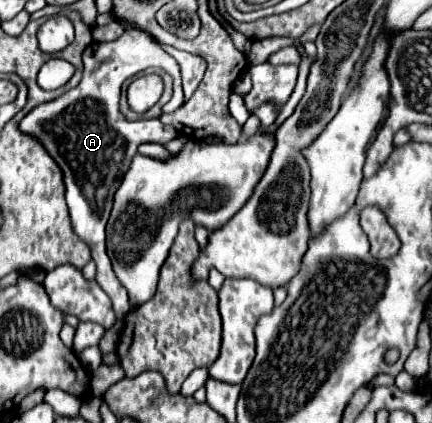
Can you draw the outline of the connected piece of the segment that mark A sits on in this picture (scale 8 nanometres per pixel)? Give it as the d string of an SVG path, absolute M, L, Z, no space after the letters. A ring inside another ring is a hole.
M127 29L121 39L109 43L93 41L83 51L83 77L79 85L57 97L55 101L35 107L21 121L21 131L37 137L63 171L71 227L79 235L79 239L89 245L91 259L97 265L95 281L111 297L117 319L124 319L131 307L127 290L115 277L111 261L105 253L105 225L111 213L113 195L121 185L121 179L129 169L131 159L137 155L137 147L141 143L165 143L177 137L177 131L171 125L163 125L161 121L127 121L119 111L119 95L123 81L147 67L161 67L173 77L173 95L171 101L163 107L181 107L183 89L177 61L161 47L157 47L149 39L149 35Z

